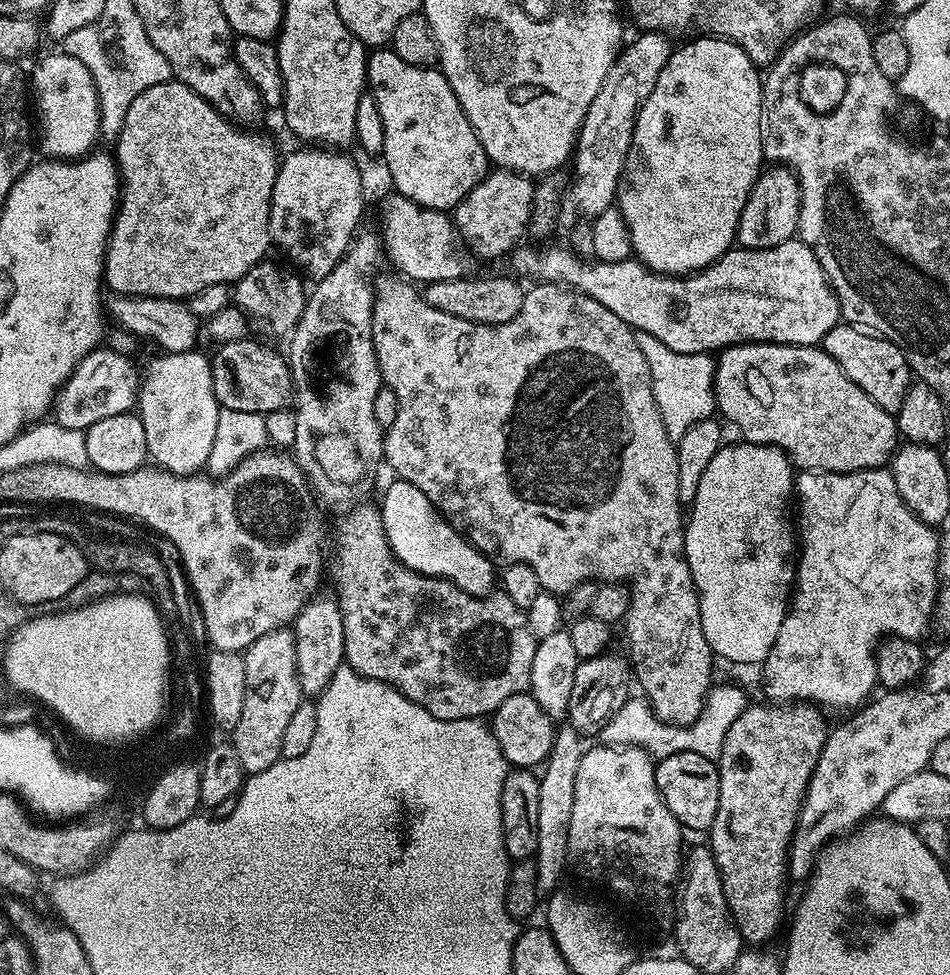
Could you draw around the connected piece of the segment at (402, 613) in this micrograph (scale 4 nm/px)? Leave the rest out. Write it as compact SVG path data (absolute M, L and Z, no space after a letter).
M374 503L360 504L353 512L345 511L344 521L336 528L336 544L340 549L336 552L336 564L340 567L340 573L336 576L335 599L340 606L342 614L342 630L344 631L344 659L347 667L355 669L360 676L369 676L372 680L381 680L384 684L398 689L406 698L410 698L418 706L422 706L434 718L443 720L470 720L473 718L484 718L496 711L501 701L519 692L529 683L528 675L531 673L531 663L534 660L537 634L532 633L528 625L525 609L514 606L510 598L503 591L496 590L484 596L475 596L460 589L451 580L440 576L424 576L422 573L406 567L391 550L388 544L387 534L384 532L381 509Z

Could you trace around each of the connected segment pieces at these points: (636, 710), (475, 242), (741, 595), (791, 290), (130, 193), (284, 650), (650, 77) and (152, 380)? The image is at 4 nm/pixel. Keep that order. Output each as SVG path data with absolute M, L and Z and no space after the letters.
M719 684L709 688L700 717L690 725L667 724L657 718L647 699L629 698L604 723L598 733L599 739L605 744L636 744L645 748L653 758L669 756L675 752L697 752L706 758L719 761L726 730L734 726L734 718L738 718L738 714L742 714L742 710L746 710L750 703L750 697L742 689L735 688L732 684Z
M507 170L489 171L466 194L466 198L461 204L456 205L454 209L454 227L458 233L459 239L468 243L468 248L472 252L477 252L480 256L498 256L502 252L509 253L521 243L520 235L526 232L529 225L529 219L532 208L532 194L534 189L533 181L527 175L519 172L510 172Z
M725 443L702 470L684 525L684 553L700 599L702 630L717 657L732 664L763 665L790 607L798 563L794 520L788 517L788 500L794 496L794 465L772 444Z
M799 238L784 240L778 246L770 246L769 248L741 248L739 246L733 246L729 248L723 256L720 256L712 264L709 264L707 268L701 268L699 272L685 274L683 276L651 272L645 264L640 263L640 261L635 258L629 258L622 262L606 262L605 260L597 260L595 258L585 258L573 252L571 247L568 246L564 246L564 248L524 247L525 246L517 247L510 256L513 266L521 272L521 274L519 273L521 277L536 276L532 278L540 282L567 286L575 291L583 292L585 296L602 302L602 306L606 306L606 310L614 310L614 314L618 314L618 318L622 318L622 322L629 324L633 330L646 332L654 338L658 338L658 342L670 346L670 350L678 350L682 354L694 354L695 352L712 354L717 350L728 348L731 344L803 344L805 346L816 346L823 341L824 335L826 335L835 324L841 323L842 320L840 303L834 294L834 290L828 285L828 279L822 270L822 266L818 262L818 258L812 252L812 248L806 246L804 241Z
M173 78L158 86L150 86L150 90L142 90L134 102L130 102L130 110L126 110L126 118L122 122L120 135L114 141L114 159L121 182L120 198L116 210L116 219L112 221L112 235L108 237L108 251L104 254L103 283L112 287L113 293L122 296L161 296L171 300L184 300L193 296L202 286L215 284L231 285L246 275L252 267L265 259L264 251L270 248L268 235L268 219L270 218L270 202L276 181L278 155L272 140L256 130L245 130L237 126L227 116L217 110L190 86L181 84Z
M281 626L262 634L262 638L255 640L243 653L243 658L246 666L246 698L242 698L242 714L231 733L230 740L236 745L236 753L245 773L251 774L266 770L275 760L281 759L284 731L302 699L300 679L296 673L296 641L293 629Z
M641 31L639 35L633 44L623 45L622 51L610 66L610 72L602 78L602 84L598 86L576 136L574 159L570 164L570 168L576 171L576 177L572 180L572 200L577 210L585 212L588 218L613 207L616 181L624 167L626 145L632 141L636 112L640 109L640 102L654 88L662 66L674 51L674 44L668 41L671 39L665 33Z
M198 350L173 352L150 361L142 372L136 410L146 433L149 457L176 475L195 475L208 463L220 405L213 392L211 359Z

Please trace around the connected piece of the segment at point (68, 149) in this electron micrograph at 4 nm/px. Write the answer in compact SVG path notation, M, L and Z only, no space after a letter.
M65 52L48 54L32 70L32 88L45 153L52 158L71 160L87 155L99 137L100 107L86 66Z

